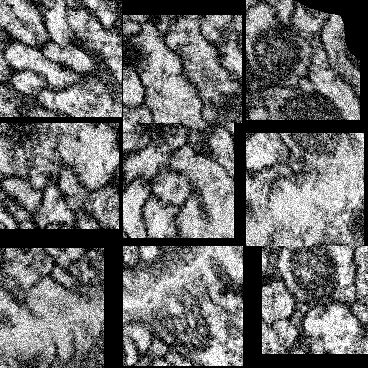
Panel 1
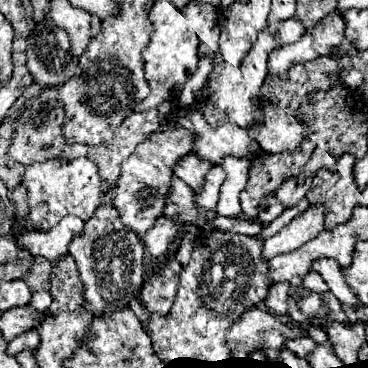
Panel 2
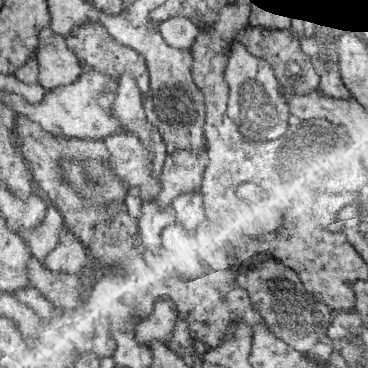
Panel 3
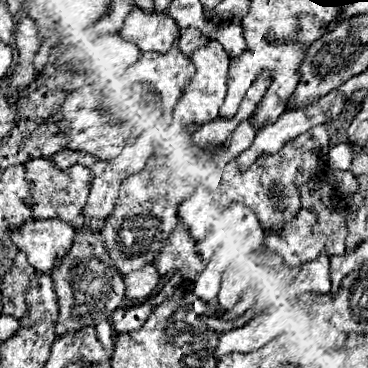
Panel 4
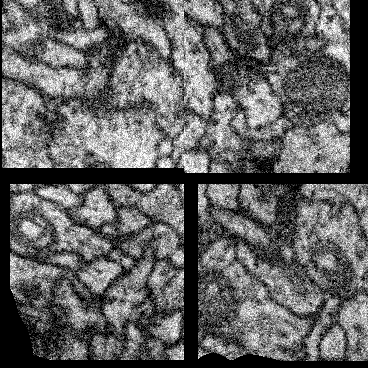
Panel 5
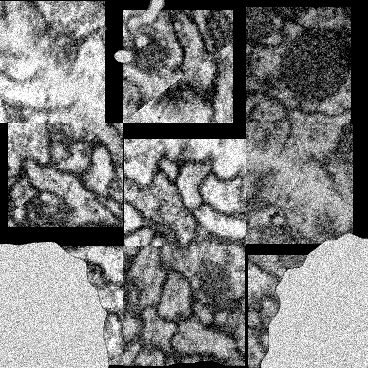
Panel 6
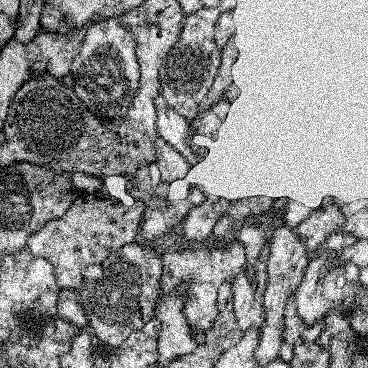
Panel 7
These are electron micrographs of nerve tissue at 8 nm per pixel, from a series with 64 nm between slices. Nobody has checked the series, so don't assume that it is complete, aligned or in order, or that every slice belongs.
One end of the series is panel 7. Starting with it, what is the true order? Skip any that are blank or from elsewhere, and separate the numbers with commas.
7, 3, 6, 5, 1, 2, 4

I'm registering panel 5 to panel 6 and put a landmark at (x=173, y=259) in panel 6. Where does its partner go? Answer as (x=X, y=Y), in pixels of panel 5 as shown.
(x=168, y=274)

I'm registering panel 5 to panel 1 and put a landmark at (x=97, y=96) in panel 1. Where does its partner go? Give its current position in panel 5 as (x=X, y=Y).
(x=127, y=87)

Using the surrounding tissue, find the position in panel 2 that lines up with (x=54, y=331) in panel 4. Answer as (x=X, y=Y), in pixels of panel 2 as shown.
(x=92, y=314)

